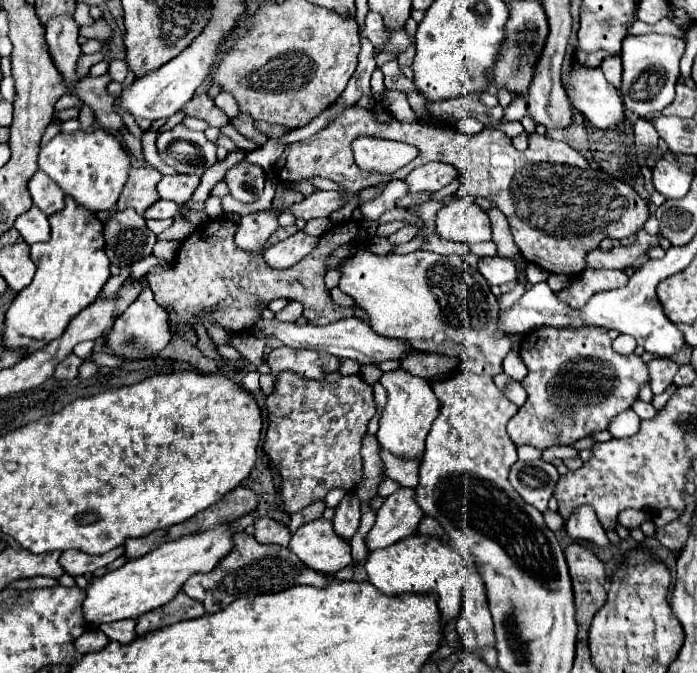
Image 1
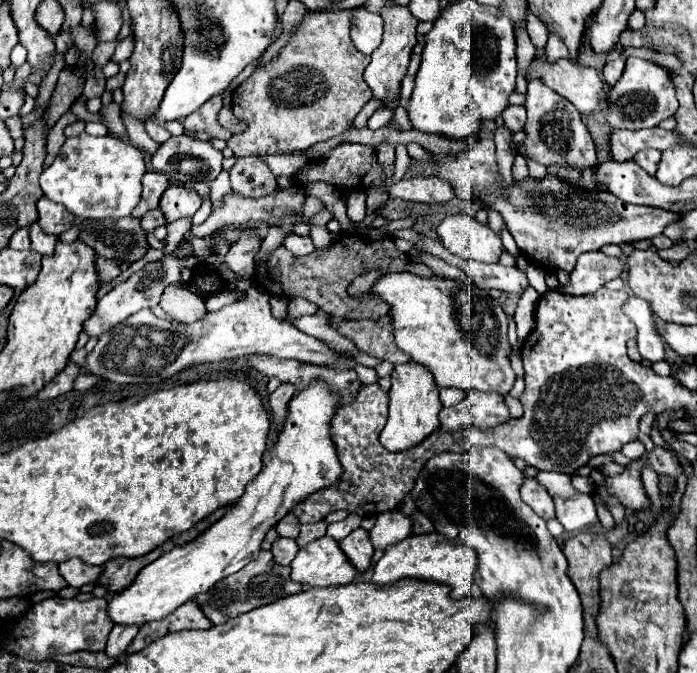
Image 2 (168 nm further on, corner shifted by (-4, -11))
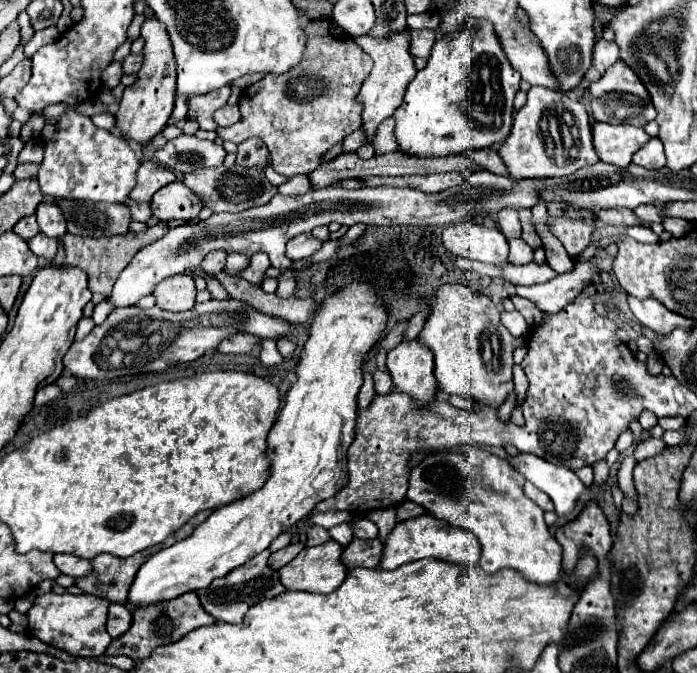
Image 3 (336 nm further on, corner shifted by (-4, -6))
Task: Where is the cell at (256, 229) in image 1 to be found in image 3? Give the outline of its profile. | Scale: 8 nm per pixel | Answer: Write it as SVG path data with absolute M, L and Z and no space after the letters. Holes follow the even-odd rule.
M224 250L208 252L208 256L204 256L204 260L202 260L202 268L208 274L218 274L224 268L224 260L226 260L226 252Z

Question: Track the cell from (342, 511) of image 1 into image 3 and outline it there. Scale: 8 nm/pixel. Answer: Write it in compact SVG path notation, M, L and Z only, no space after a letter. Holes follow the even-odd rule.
M354 538L342 552L342 562L346 568L378 568L382 558L382 542L374 540L360 540Z

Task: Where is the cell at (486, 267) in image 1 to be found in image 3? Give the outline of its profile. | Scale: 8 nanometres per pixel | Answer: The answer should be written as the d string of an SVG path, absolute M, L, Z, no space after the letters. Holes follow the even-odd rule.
M506 264L504 268L504 280L508 280L510 284L522 284L522 286L530 286L530 284L542 284L548 282L556 276L556 272L548 266L548 264L524 264L524 266L514 266L514 264Z

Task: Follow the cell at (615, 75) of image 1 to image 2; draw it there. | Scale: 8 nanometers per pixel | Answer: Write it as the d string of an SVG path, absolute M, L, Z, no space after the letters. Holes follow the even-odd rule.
M624 59L610 61L610 63L606 63L606 65L604 65L604 69L602 69L602 77L604 77L604 81L612 87L612 85L616 85L616 83L618 83L618 79L620 79L622 71L624 71Z

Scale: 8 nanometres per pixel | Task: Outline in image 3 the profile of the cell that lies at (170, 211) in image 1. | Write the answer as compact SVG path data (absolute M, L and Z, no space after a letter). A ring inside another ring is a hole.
M128 198L128 202L124 202L130 210L132 210L132 220L138 220L138 222L146 222L152 212L150 212L150 204L148 202L134 202L132 198Z

